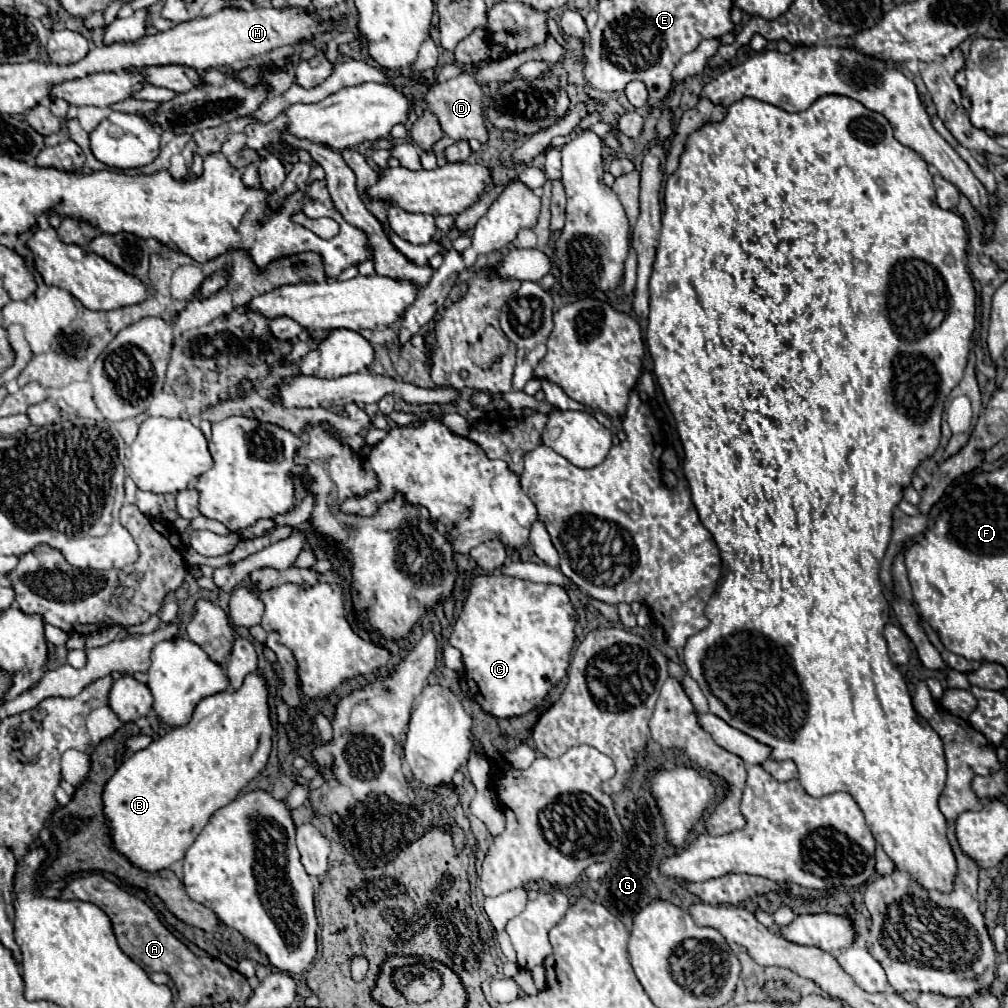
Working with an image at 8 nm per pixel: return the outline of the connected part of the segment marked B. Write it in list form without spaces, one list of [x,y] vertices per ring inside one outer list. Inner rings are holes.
[[[253,671],[245,677],[239,689],[227,689],[205,697],[185,727],[171,729],[147,749],[137,751],[123,761],[123,765],[107,781],[103,793],[105,817],[113,829],[113,845],[117,845],[119,853],[125,853],[133,865],[145,871],[167,869],[171,863],[183,859],[185,851],[209,823],[211,815],[229,805],[265,767],[271,753],[273,735],[267,699],[267,681],[259,671]]]

